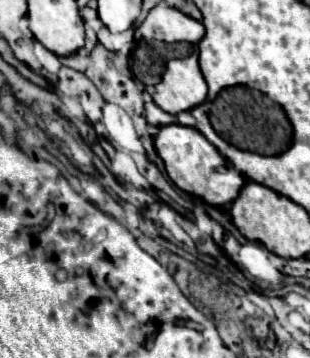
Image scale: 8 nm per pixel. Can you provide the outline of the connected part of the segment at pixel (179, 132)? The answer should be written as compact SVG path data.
M173 124L173 126L161 126L159 134L155 136L155 148L159 156L165 162L165 170L169 178L175 182L177 188L181 188L187 194L193 194L201 198L205 204L211 206L225 206L231 204L241 188L245 186L245 176L233 168L229 160L225 160L219 150L195 128Z

